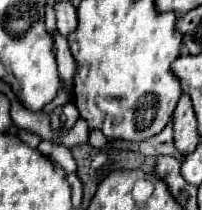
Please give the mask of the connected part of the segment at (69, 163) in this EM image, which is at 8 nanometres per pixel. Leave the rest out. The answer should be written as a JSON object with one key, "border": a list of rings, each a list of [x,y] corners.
{"border":[[[42,141],[38,149],[40,149],[46,157],[54,159],[56,163],[60,163],[66,173],[76,173],[78,167],[76,167],[76,161],[74,161],[74,157],[72,157],[72,153],[70,153],[68,147],[58,145],[58,143],[52,143],[52,141]]]}

